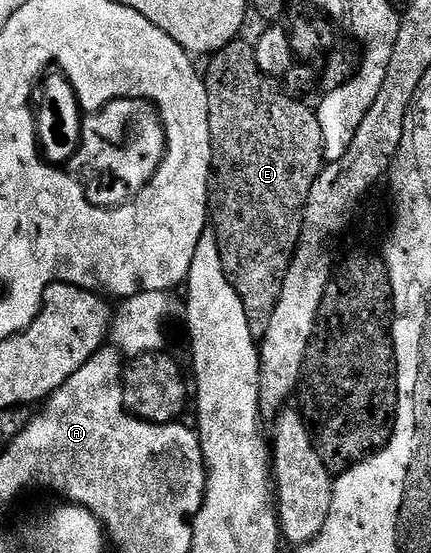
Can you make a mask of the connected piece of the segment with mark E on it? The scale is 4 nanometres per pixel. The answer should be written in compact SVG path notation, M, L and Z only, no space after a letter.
M236 39L230 41L225 47L221 47L210 58L205 69L205 80L207 82L207 94L209 95L209 135L211 136L211 189L207 193L207 203L209 206L209 221L217 235L217 243L221 247L221 267L225 267L225 275L229 283L237 291L241 299L241 307L245 307L245 319L249 319L249 331L257 339L269 331L269 319L273 319L273 311L277 307L279 298L279 287L281 278L291 265L295 257L295 250L299 248L300 241L303 240L303 210L307 208L309 191L313 191L313 183L317 175L323 170L325 158L323 155L323 132L319 122L319 114L314 108L311 109L298 97L290 97L287 90L276 78L270 77L261 71L257 65L257 55L255 46L249 40Z

